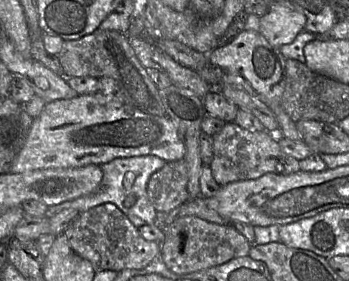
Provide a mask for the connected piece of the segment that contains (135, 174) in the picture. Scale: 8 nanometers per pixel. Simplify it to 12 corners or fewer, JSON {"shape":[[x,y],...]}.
{"shape":[[144,155],[116,158],[100,167],[95,193],[48,208],[82,213],[110,203],[126,216],[155,223],[148,198],[151,175],[165,160]]}

